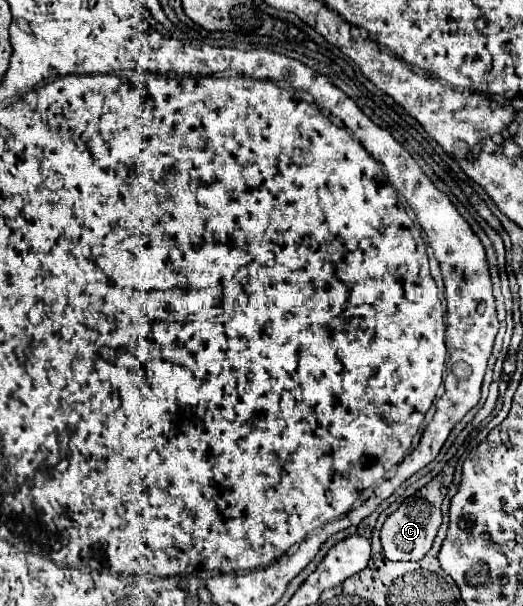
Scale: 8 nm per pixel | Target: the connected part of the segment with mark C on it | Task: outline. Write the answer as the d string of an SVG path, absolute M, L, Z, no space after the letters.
M453 457L447 461L443 471L431 479L423 489L419 489L413 497L405 499L397 511L393 511L381 529L381 545L383 545L383 555L389 561L421 561L425 553L431 549L433 539L437 535L437 529L441 525L441 501L445 499L449 485L453 481L453 471L455 471L457 459Z

